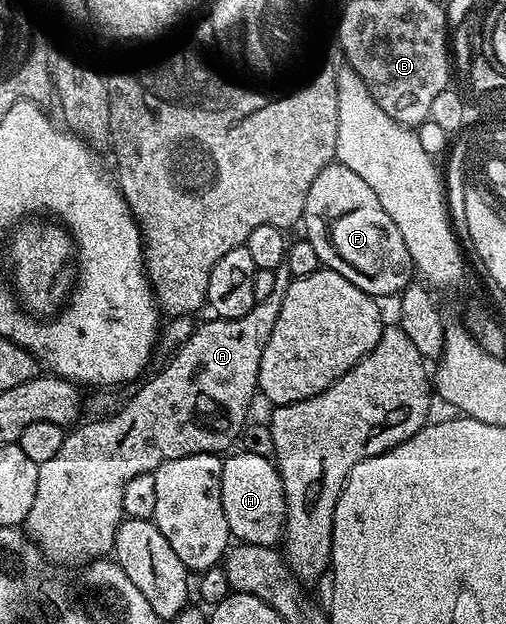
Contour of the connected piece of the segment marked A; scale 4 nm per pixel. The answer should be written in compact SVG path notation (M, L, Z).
M279 267L274 271L274 289L270 289L270 297L257 299L246 317L227 322L212 317L209 323L200 323L193 335L175 348L176 356L153 379L145 378L135 388L137 391L111 414L92 417L88 419L89 423L73 426L65 434L58 453L38 464L34 505L30 505L30 513L22 527L40 548L45 560L83 565L107 556L116 545L116 534L124 515L122 492L130 477L138 477L138 473L155 473L166 461L178 457L190 457L194 453L214 455L229 450L227 447L239 437L248 419L252 402L258 399L262 349L266 349L266 341L270 341L270 333L274 333L274 321L278 321L278 313L282 310L282 297L286 297L286 289L290 289L292 281L290 269Z

